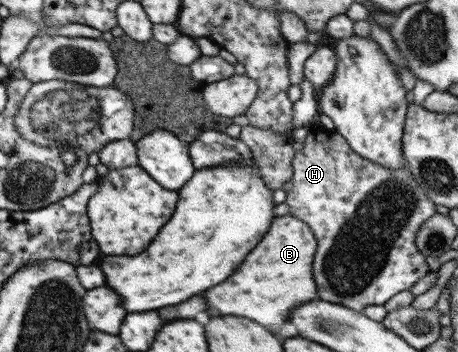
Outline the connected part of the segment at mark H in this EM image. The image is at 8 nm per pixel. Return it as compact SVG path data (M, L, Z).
M312 128L303 143L304 147L302 147L302 150L296 151L292 163L293 176L287 188L285 203L290 206L290 215L300 218L305 224L308 224L317 239L314 279L316 279L316 287L318 287L318 297L324 299L324 301L330 301L330 303L344 305L344 307L357 312L363 312L364 308L368 306L383 306L394 295L410 289L429 272L426 256L416 247L415 239L420 226L436 213L436 204L427 196L426 189L424 189L422 183L406 167L404 169L390 170L382 167L382 165L376 165L376 163L372 163L372 161L368 161L364 157L360 157L358 153L354 153L355 151L350 147L348 141L335 130Z

